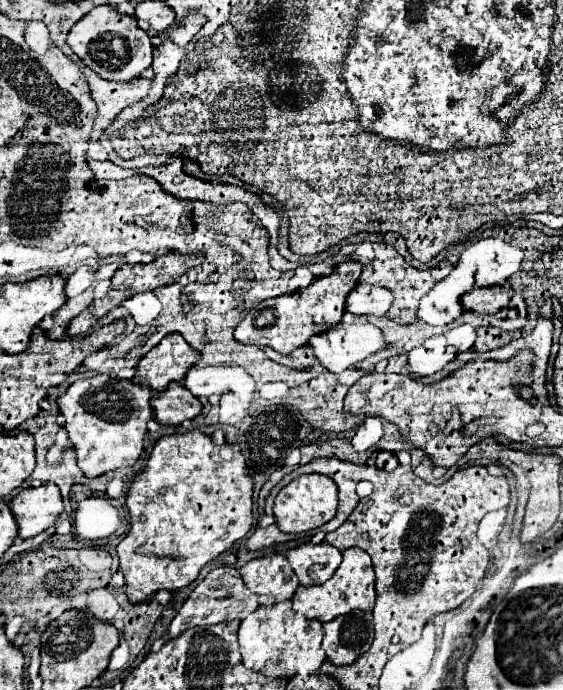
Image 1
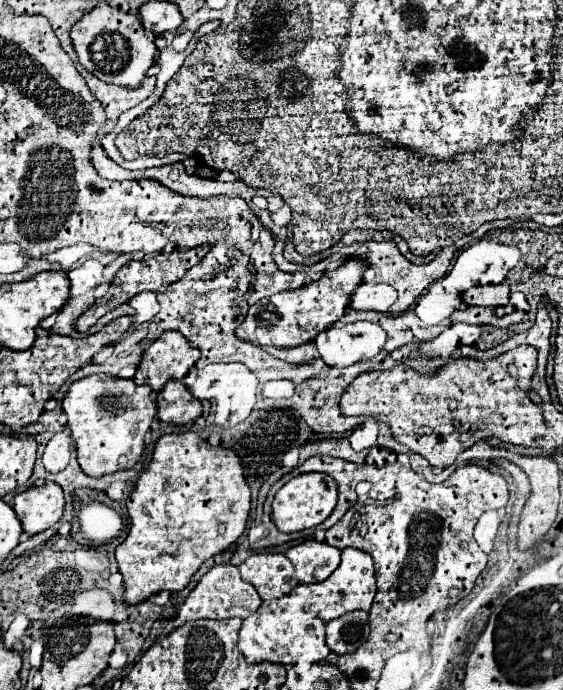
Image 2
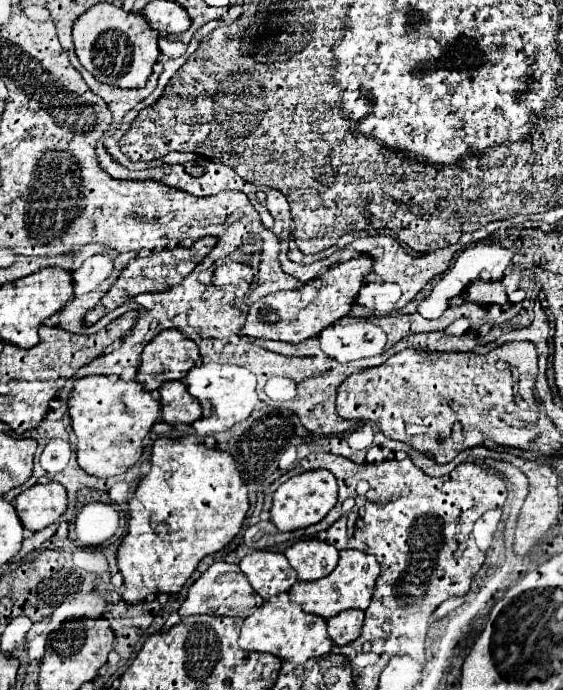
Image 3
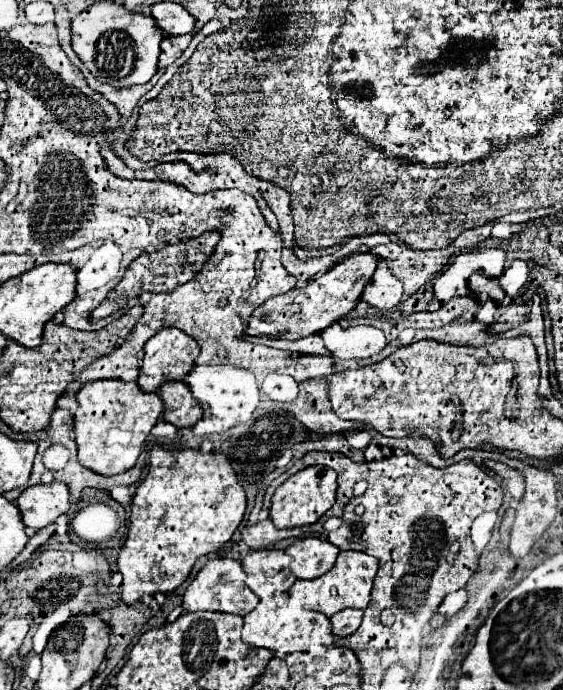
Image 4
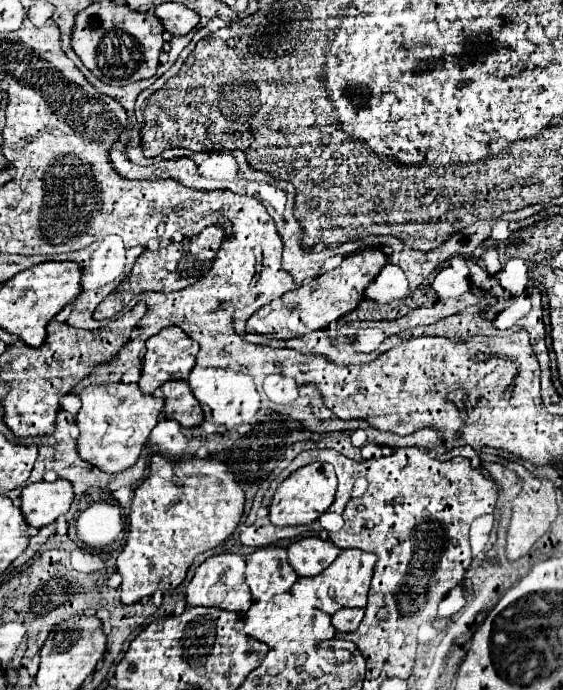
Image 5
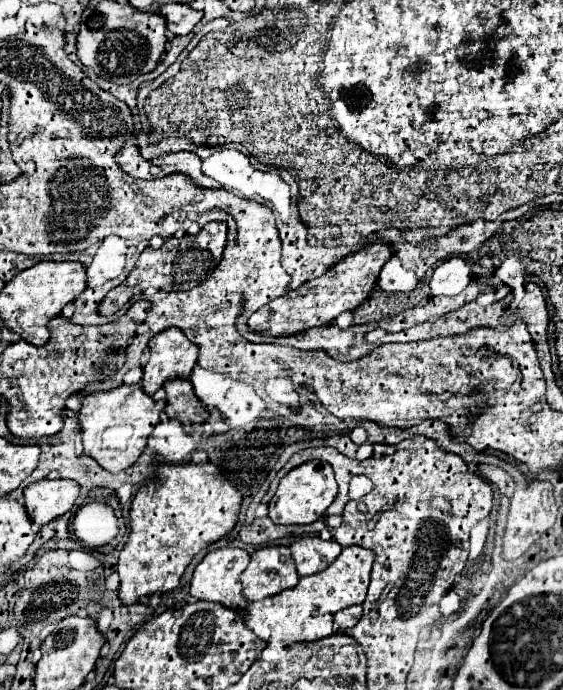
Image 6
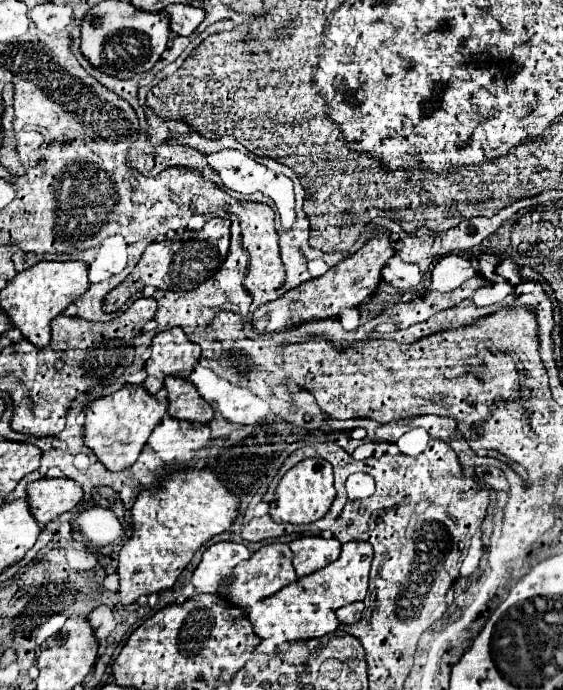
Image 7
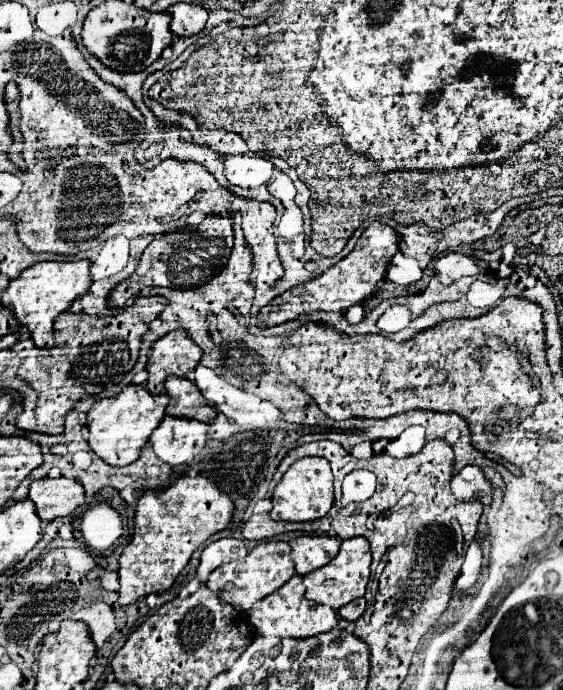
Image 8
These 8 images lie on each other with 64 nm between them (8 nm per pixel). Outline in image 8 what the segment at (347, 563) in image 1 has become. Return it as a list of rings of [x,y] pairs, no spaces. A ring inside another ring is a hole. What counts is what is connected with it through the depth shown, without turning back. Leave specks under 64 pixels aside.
[[[356,536],[356,538],[344,540],[338,556],[332,562],[328,562],[324,568],[318,568],[318,570],[310,572],[308,576],[304,576],[306,588],[308,588],[306,598],[316,600],[320,604],[328,604],[334,610],[338,610],[344,604],[364,596],[366,584],[368,584],[368,578],[370,578],[370,560],[372,560],[370,544],[368,544],[366,538]]]

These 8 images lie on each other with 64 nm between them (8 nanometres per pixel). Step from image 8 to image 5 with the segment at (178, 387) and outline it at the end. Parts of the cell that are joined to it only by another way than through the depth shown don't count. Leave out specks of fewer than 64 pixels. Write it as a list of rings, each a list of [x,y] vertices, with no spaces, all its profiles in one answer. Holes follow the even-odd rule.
[[[170,380],[170,382],[162,384],[162,392],[164,392],[164,398],[166,398],[166,404],[164,404],[166,418],[176,420],[186,428],[202,424],[202,420],[204,420],[202,406],[194,398],[188,382]]]

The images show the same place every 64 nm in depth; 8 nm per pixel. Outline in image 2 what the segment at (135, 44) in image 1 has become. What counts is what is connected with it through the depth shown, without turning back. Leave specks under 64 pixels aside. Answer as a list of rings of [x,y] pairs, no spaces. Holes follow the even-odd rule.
[[[102,2],[94,6],[84,18],[76,22],[70,36],[80,64],[102,82],[124,86],[124,88],[140,88],[148,68],[154,64],[156,36],[144,30],[138,16],[126,14],[110,4]]]

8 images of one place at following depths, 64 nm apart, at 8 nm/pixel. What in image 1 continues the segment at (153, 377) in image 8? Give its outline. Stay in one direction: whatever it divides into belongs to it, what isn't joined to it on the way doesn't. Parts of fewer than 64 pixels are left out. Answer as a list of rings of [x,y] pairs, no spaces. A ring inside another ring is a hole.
[[[176,332],[162,338],[146,356],[142,356],[132,378],[134,384],[148,386],[152,390],[166,390],[170,382],[180,382],[188,368],[200,360],[200,352],[194,350]]]

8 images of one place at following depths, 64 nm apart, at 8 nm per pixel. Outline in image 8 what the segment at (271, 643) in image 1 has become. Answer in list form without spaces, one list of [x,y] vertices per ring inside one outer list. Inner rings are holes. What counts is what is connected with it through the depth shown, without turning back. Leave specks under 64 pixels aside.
[[[295,574],[281,588],[272,592],[270,596],[266,596],[264,600],[256,602],[256,604],[248,610],[248,620],[250,620],[250,626],[252,626],[254,631],[254,638],[258,636],[276,636],[276,638],[302,639],[316,636],[316,634],[322,632],[328,632],[328,630],[337,627],[338,621],[336,611],[331,606],[328,606],[328,604],[320,604],[320,602],[316,602],[316,600],[306,598],[306,590],[308,590],[308,588],[306,588],[304,576],[308,576],[308,574]]]

